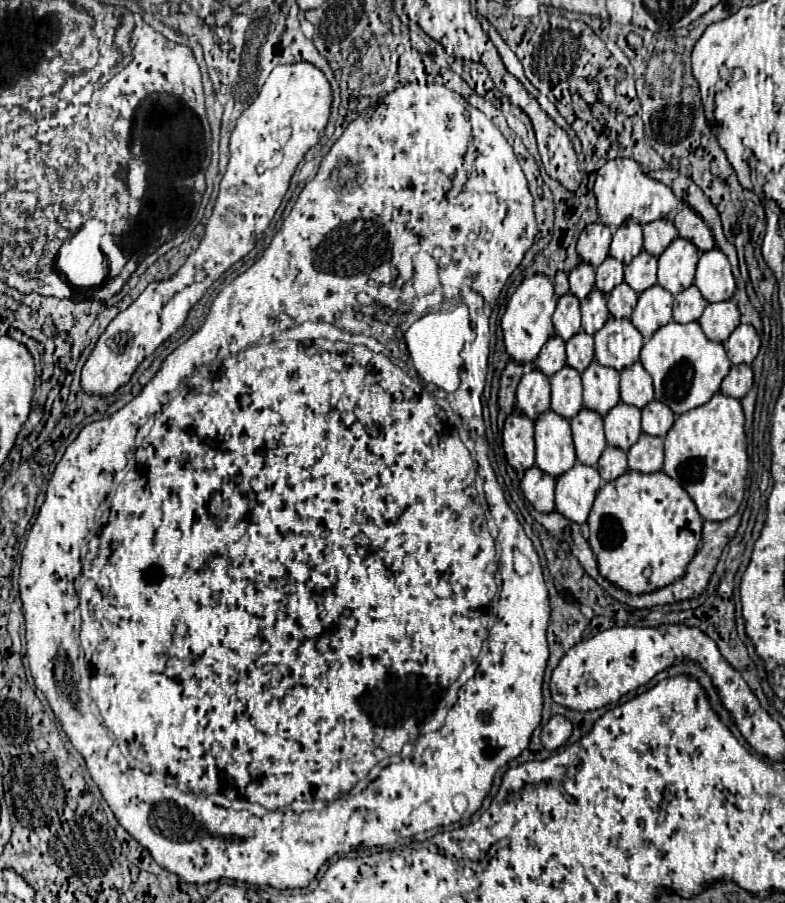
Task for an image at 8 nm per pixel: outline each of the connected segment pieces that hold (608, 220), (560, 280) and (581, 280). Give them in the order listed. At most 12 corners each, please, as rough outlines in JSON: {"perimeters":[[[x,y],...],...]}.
{"perimeters":[[[628,157],[596,175],[600,223],[642,225],[678,205]],[[558,271],[554,277],[556,295],[568,293],[568,275]],[[578,263],[570,271],[570,293],[584,299],[594,289],[594,267]]]}

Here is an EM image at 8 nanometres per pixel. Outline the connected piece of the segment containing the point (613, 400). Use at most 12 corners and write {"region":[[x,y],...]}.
{"region":[[592,361],[584,407],[606,415],[620,401],[618,371]]}

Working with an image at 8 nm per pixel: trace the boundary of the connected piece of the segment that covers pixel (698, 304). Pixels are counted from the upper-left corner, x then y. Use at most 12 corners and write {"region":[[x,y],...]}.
{"region":[[690,285],[674,299],[674,321],[698,321],[708,303]]}

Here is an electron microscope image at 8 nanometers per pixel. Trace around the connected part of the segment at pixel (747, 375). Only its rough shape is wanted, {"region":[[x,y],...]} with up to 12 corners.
{"region":[[732,365],[720,391],[742,399],[752,389],[750,365]]}

